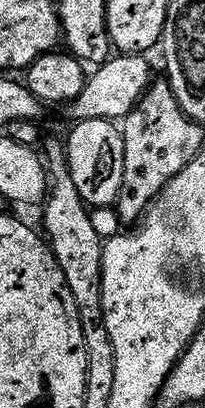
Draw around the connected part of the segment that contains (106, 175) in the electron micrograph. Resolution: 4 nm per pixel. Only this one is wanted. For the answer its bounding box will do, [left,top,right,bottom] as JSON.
[66,119,124,206]

